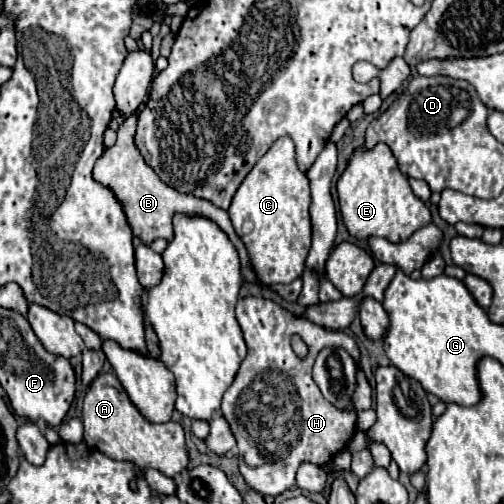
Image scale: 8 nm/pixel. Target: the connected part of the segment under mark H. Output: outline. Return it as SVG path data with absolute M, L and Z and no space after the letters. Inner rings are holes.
M244 297L236 305L236 319L242 329L248 355L242 361L234 383L226 389L220 411L230 423L230 431L236 439L238 459L252 471L240 471L248 487L260 495L278 497L284 491L296 487L296 471L302 463L314 463L318 467L328 465L356 433L358 411L370 409L372 387L360 367L360 351L356 341L342 333L318 327L274 301L262 297ZM298 333L308 345L308 355L300 359L292 347L290 337ZM324 347L346 349L358 367L358 387L352 395L350 407L338 409L320 393L312 379L312 365L316 355Z

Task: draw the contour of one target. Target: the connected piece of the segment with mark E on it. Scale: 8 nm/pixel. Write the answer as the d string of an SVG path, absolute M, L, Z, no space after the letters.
M376 143L370 149L354 149L344 173L336 183L336 189L342 221L350 235L356 239L368 239L376 235L392 243L402 243L416 229L430 223L430 211L422 203L422 199L412 193L408 179L402 175L390 147L386 147L384 143Z

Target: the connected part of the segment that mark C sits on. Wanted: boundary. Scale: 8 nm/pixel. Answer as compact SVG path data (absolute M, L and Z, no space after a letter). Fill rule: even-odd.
M280 137L246 175L246 179L242 181L232 199L232 205L228 207L234 231L248 249L250 267L254 269L262 285L268 287L278 283L284 285L292 283L302 275L312 237L308 207L310 207L308 177L296 165L292 139ZM244 221L254 223L252 233L242 233Z

